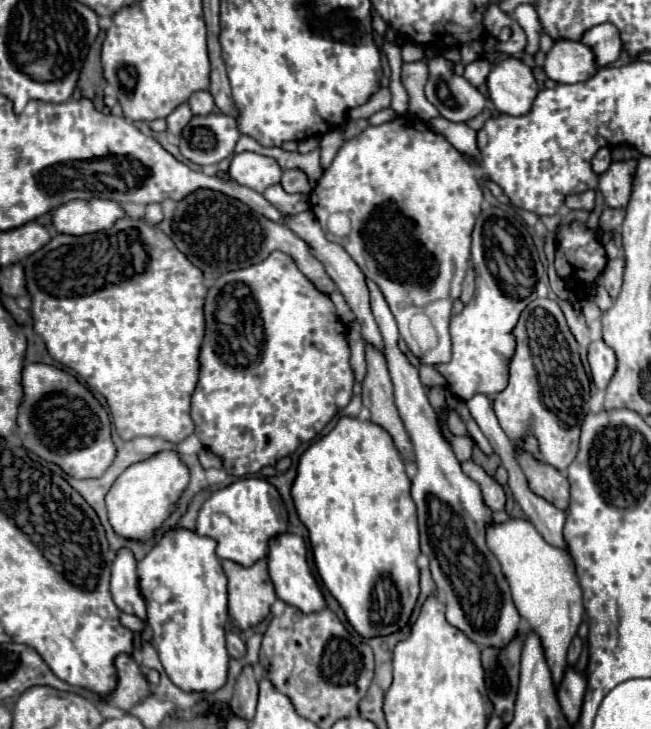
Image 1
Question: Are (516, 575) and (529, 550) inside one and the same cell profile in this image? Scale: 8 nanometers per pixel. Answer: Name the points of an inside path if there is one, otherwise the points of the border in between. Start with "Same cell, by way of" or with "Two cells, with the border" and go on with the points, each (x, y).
Same cell, by way of (534, 557)

